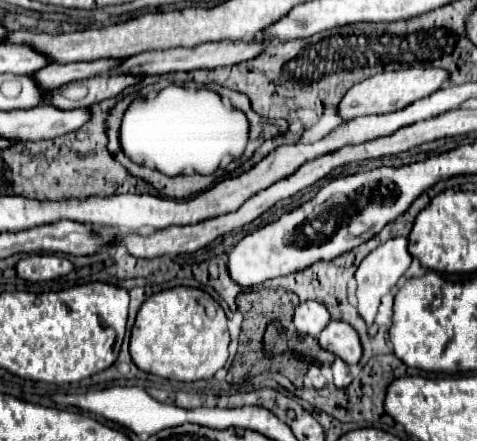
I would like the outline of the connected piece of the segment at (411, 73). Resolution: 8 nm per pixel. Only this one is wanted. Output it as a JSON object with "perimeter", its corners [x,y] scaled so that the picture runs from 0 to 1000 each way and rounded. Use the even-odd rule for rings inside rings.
{"perimeter":[[[855,154],[834,163],[805,163],[788,168],[780,177],[759,181],[755,190],[742,190],[709,236],[709,259],[717,272],[738,272],[751,263],[776,263],[776,259],[813,259],[834,254],[839,245],[851,245],[864,236],[864,227],[881,227],[889,218],[901,218],[914,209],[931,186],[939,186],[939,163],[927,154]]]}

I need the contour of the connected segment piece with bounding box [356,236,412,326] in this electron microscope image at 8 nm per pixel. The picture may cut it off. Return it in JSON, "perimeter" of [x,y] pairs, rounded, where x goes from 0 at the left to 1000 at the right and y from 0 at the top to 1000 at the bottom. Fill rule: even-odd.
{"perimeter":[[[834,535],[834,540],[818,540],[805,553],[797,553],[788,567],[780,567],[759,599],[746,612],[746,635],[751,635],[751,707],[763,721],[763,730],[771,739],[780,739],[792,694],[797,694],[797,676],[834,639],[834,630],[855,612],[864,594],[864,576],[855,571],[855,540]]]}

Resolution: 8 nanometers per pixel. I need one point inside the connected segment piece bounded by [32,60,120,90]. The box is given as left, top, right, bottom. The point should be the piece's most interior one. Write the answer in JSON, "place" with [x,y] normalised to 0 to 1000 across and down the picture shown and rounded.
{"place":[117,170]}

